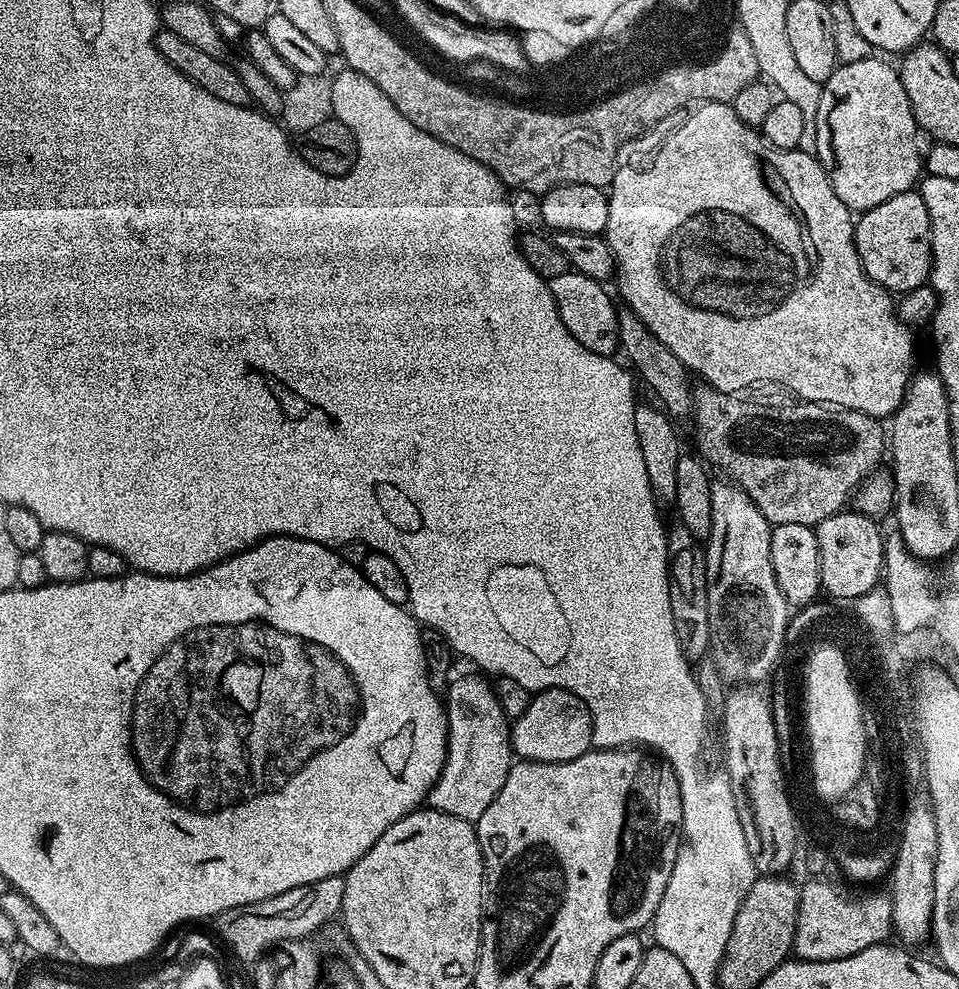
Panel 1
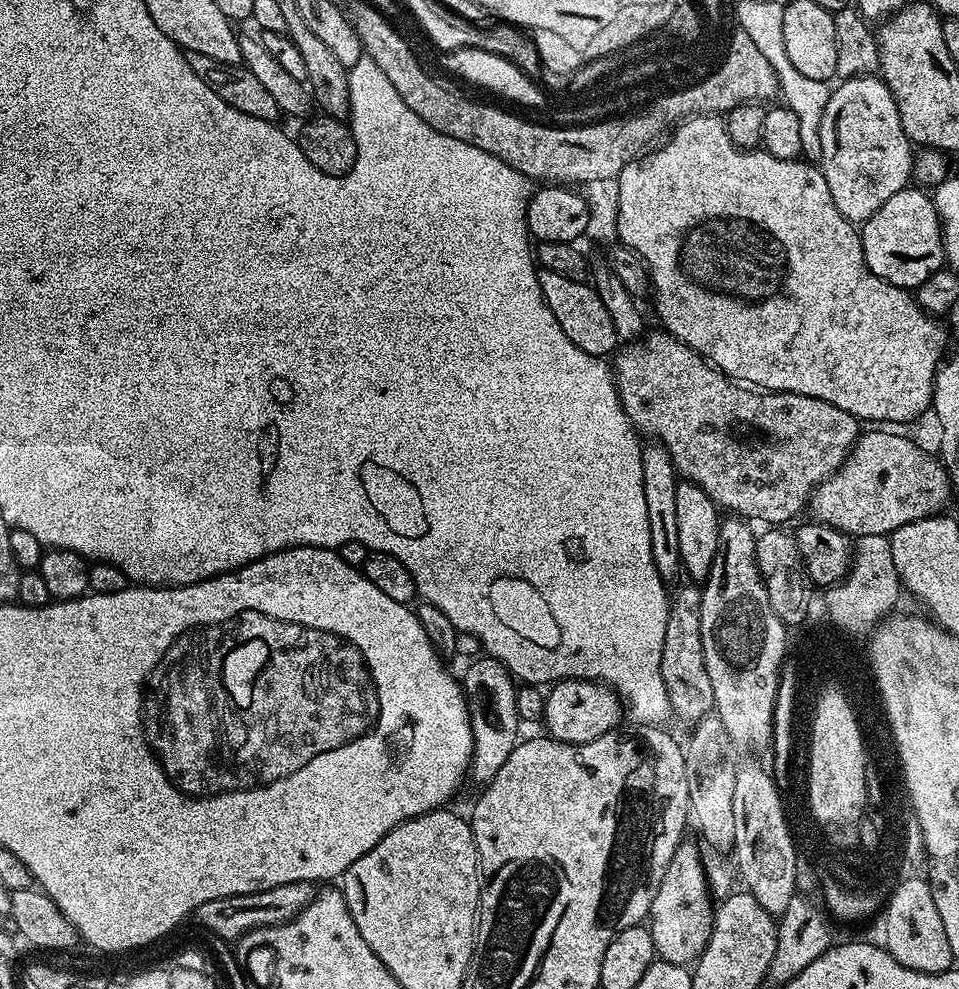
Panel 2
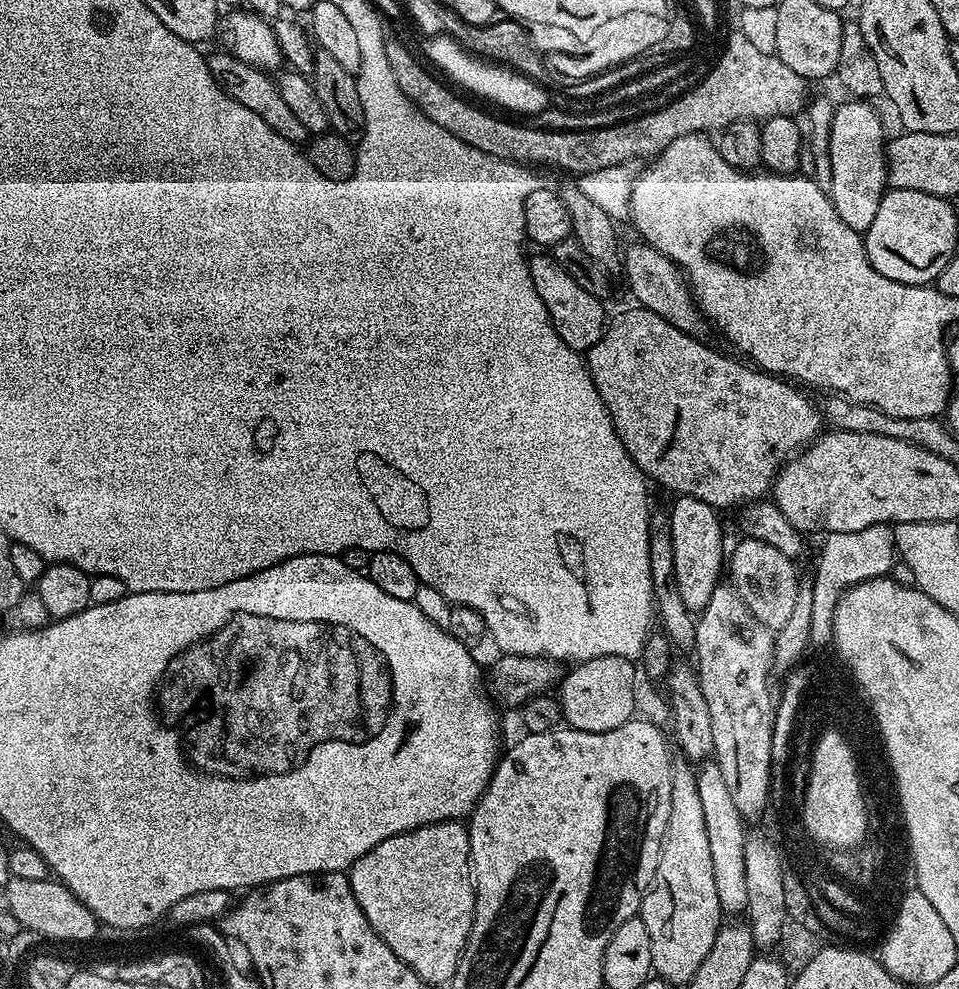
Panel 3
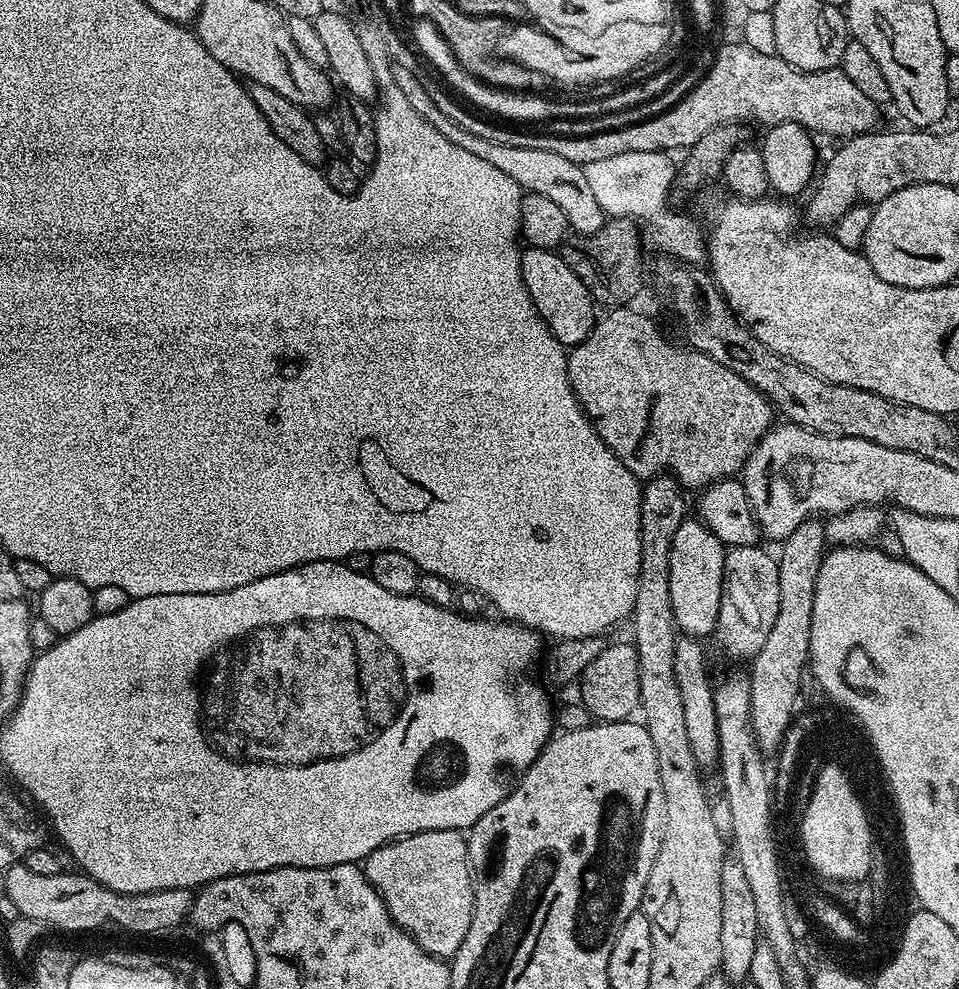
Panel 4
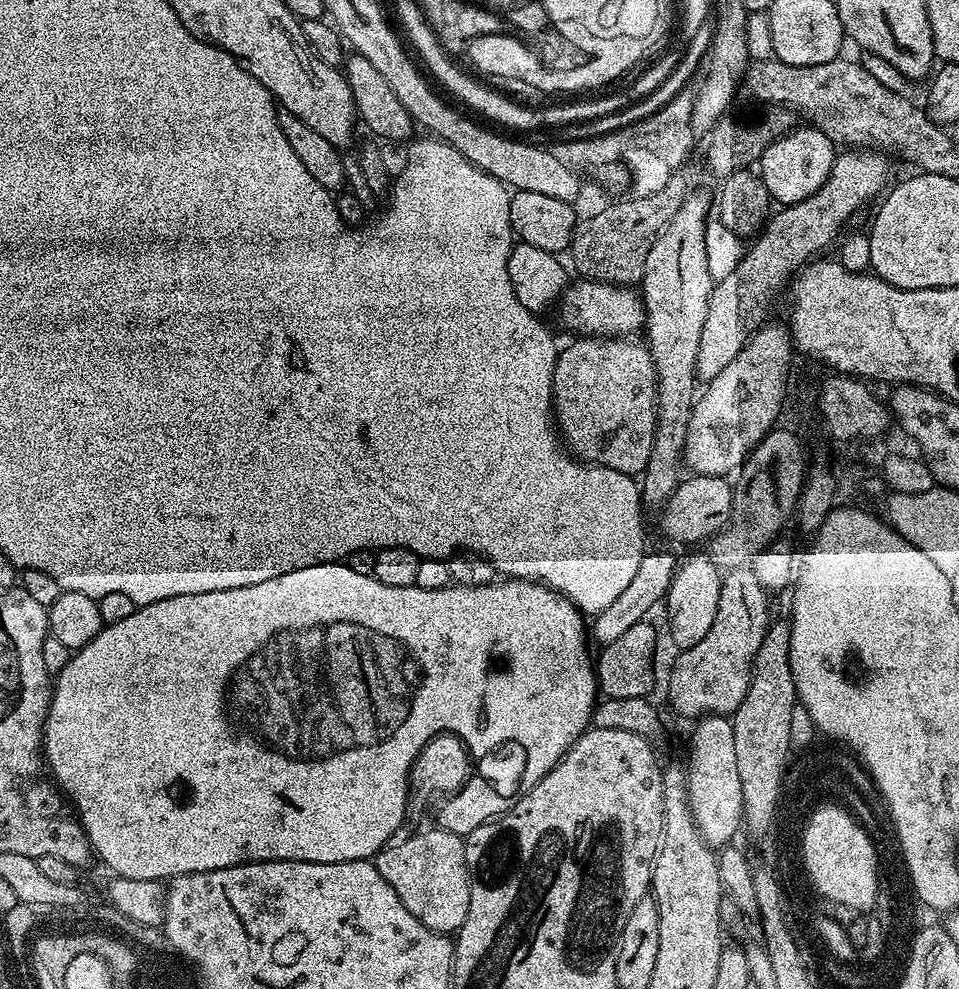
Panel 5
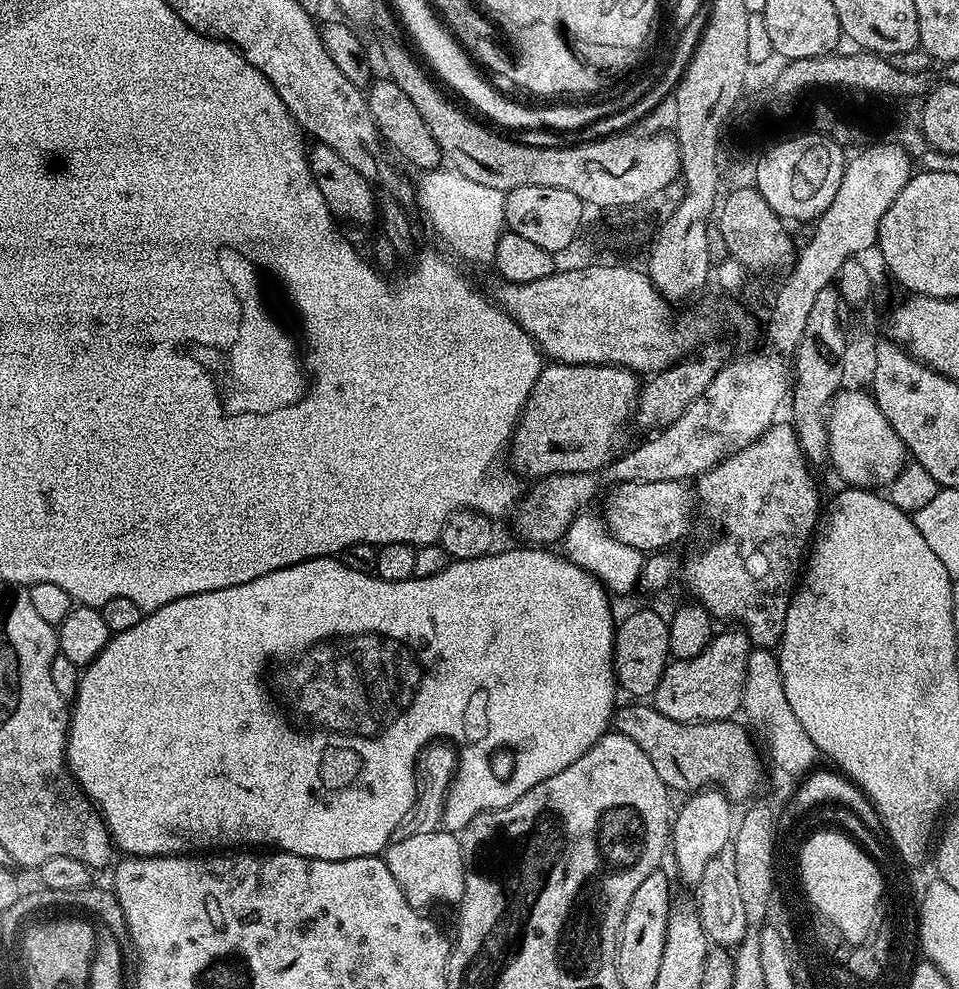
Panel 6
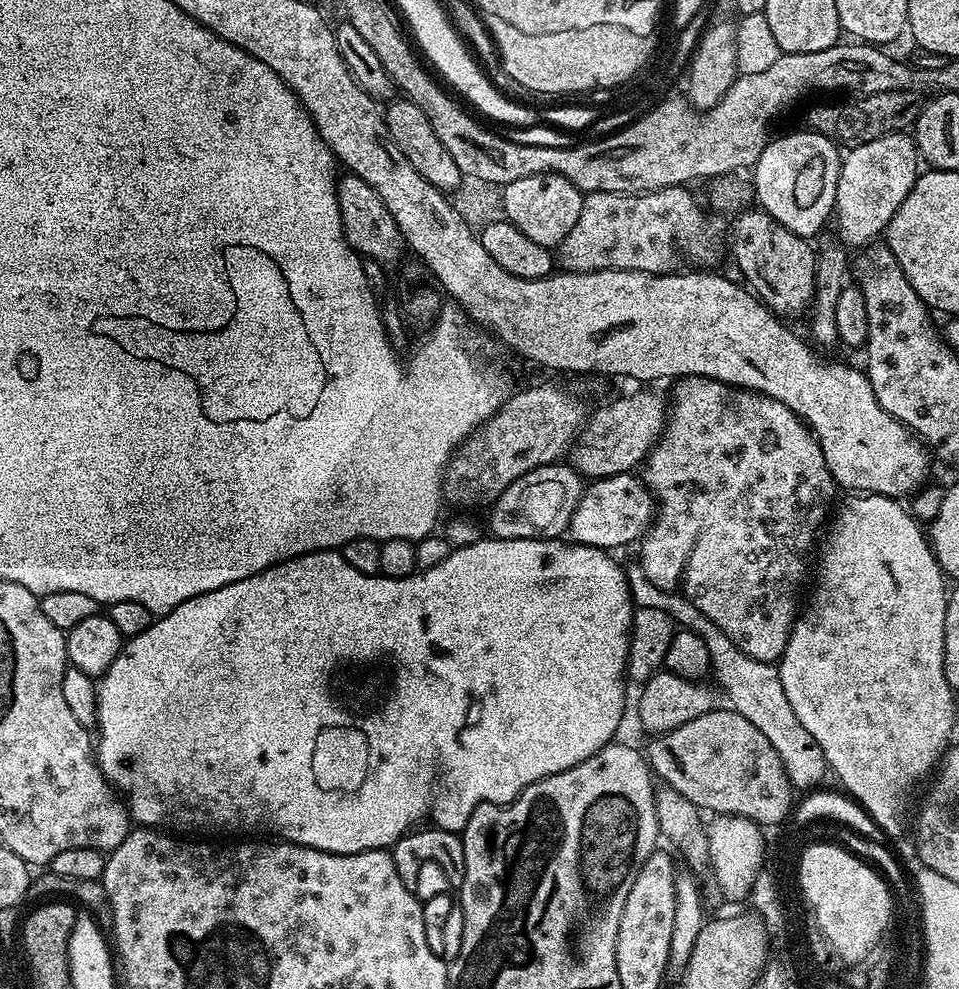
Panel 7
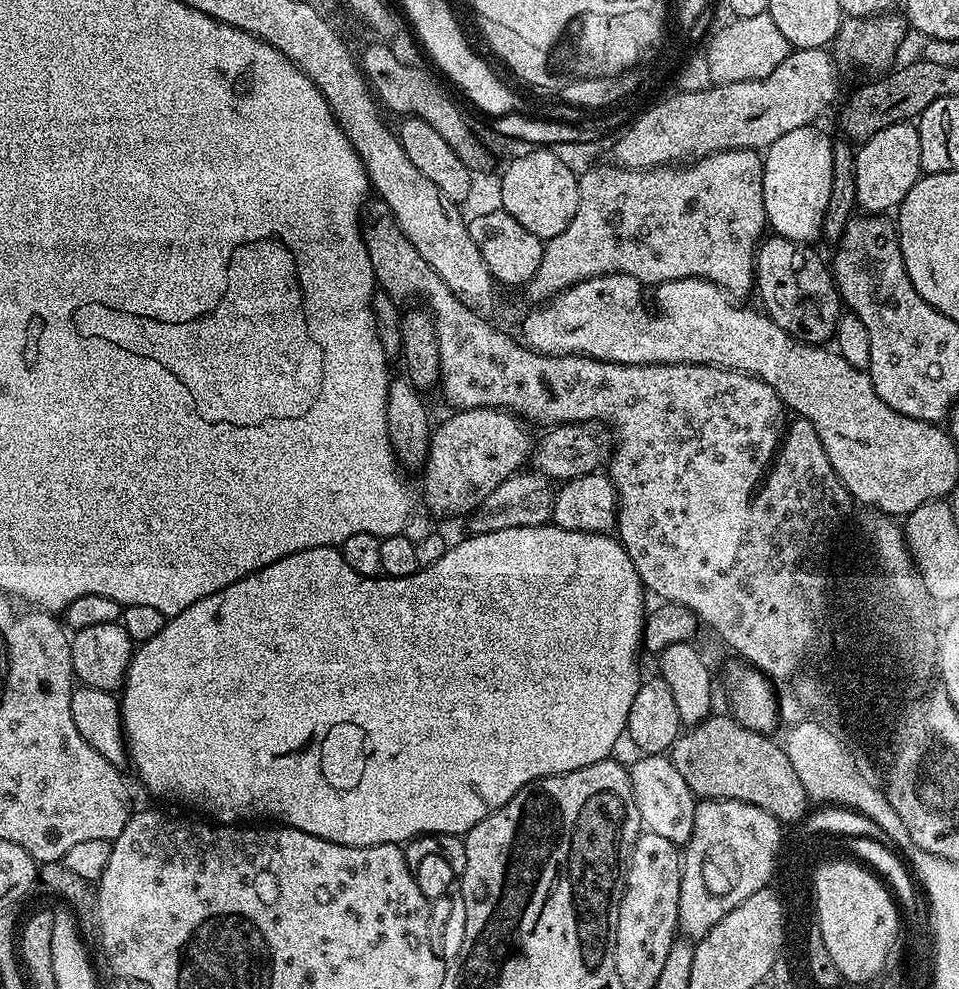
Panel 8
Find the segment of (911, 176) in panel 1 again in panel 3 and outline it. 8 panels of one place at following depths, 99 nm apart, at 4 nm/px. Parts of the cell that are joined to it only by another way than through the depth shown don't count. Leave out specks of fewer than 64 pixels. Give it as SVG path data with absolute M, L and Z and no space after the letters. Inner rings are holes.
M859 98L845 99L841 108L834 112L835 119L869 120L872 124L852 124L848 128L848 136L840 136L840 124L833 122L830 126L830 186L827 191L832 197L834 210L838 210L838 218L850 226L850 230L861 234L867 232L870 222L874 222L874 214L878 214L878 206L889 187L888 154L886 151L886 135L880 116L871 107L871 103Z

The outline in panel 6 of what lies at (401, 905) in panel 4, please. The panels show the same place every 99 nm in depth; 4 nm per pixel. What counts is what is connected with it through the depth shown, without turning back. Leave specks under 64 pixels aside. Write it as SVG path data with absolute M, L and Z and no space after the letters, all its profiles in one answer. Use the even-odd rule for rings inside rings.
M447 830L430 834L414 834L414 838L402 838L402 842L389 843L382 856L388 863L394 882L402 886L406 902L421 910L428 910L431 904L459 905L464 897L464 855L459 839Z

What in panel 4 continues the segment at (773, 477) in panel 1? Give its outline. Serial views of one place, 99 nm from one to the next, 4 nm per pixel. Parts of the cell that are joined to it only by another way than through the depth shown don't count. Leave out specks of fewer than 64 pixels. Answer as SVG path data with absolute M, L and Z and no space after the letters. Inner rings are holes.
M625 306L605 311L605 316L603 313L597 319L595 326L592 328L592 333L581 344L576 345L568 352L568 377L572 383L572 389L576 392L577 402L584 405L584 411L588 413L589 420L595 423L596 432L602 438L602 442L606 442L606 446L622 462L622 466L626 466L626 470L630 470L630 474L634 474L637 480L641 482L647 482L652 477L665 472L675 476L681 488L685 490L691 490L691 488L703 490L709 484L717 484L719 480L735 477L743 469L744 463L748 461L748 455L754 450L756 443L767 434L769 428L773 427L773 403L762 392L752 386L746 378L742 378L734 370L722 366L721 363L708 357L706 353L696 352L695 349L689 346L679 348L678 345L671 344L660 333L659 326L650 317L643 316L642 313L635 312L634 309L635 307Z

